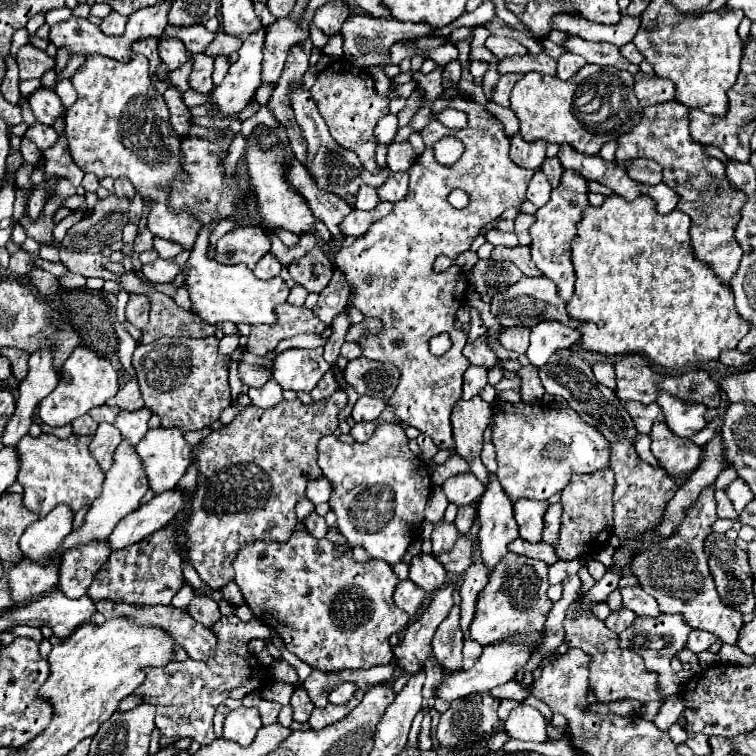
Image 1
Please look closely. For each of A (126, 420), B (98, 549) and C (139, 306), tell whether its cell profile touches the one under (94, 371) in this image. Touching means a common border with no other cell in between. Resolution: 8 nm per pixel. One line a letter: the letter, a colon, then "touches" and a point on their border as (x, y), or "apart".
A: apart
B: apart
C: apart

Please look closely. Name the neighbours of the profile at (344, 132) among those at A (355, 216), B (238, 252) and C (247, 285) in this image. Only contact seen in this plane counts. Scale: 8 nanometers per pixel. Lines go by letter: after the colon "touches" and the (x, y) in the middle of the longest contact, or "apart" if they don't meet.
A: apart
B: apart
C: apart

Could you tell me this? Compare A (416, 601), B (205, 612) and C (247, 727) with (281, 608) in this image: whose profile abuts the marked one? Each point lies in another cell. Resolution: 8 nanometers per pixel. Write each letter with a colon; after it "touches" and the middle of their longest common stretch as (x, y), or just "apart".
A: touches (397, 605)
B: apart
C: apart

